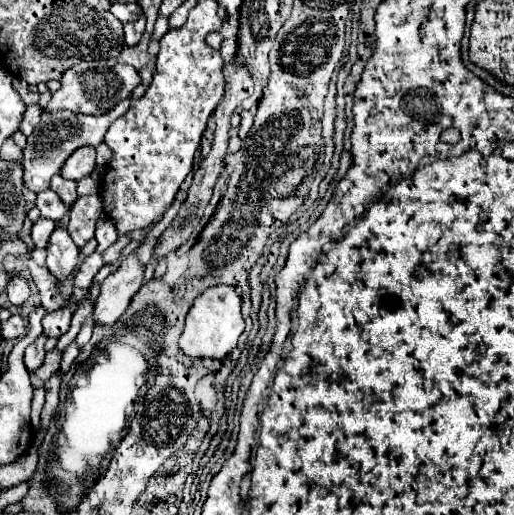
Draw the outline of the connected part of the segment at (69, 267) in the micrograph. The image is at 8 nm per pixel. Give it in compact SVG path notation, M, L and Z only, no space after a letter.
M55 227L47 245L47 267L59 279L65 281L79 265L79 247L73 243L65 227Z

